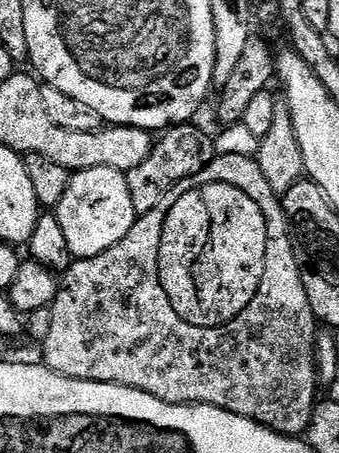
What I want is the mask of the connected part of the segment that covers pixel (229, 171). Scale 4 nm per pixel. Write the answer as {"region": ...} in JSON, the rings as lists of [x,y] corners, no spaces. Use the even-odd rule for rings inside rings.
{"region":[[[224,154],[224,163],[214,160],[206,165],[206,169],[202,169],[202,173],[170,189],[170,193],[162,197],[162,201],[149,215],[137,218],[130,233],[126,233],[118,245],[106,249],[106,253],[93,259],[76,259],[71,269],[63,272],[57,297],[51,305],[54,313],[52,331],[42,344],[46,366],[68,379],[89,379],[95,383],[122,385],[150,393],[167,403],[217,407],[232,415],[252,419],[263,427],[277,431],[279,435],[303,436],[318,402],[318,320],[310,309],[310,297],[306,297],[306,289],[302,285],[300,263],[296,259],[296,252],[292,250],[292,236],[288,230],[288,219],[284,215],[284,204],[276,192],[270,189],[270,185],[265,183],[260,186],[260,195],[256,195],[256,179],[264,178],[255,158]],[[228,177],[232,183],[248,183],[248,187],[252,187],[248,194],[254,199],[260,199],[261,207],[270,217],[268,271],[265,272],[260,295],[256,295],[256,303],[252,303],[252,315],[240,315],[240,319],[236,319],[232,327],[224,327],[224,331],[208,331],[208,335],[200,335],[200,331],[192,331],[188,323],[180,323],[180,319],[172,315],[168,299],[164,299],[164,291],[160,291],[160,283],[156,283],[156,247],[167,235],[161,219],[169,215],[177,196],[196,187],[198,181]]]}

